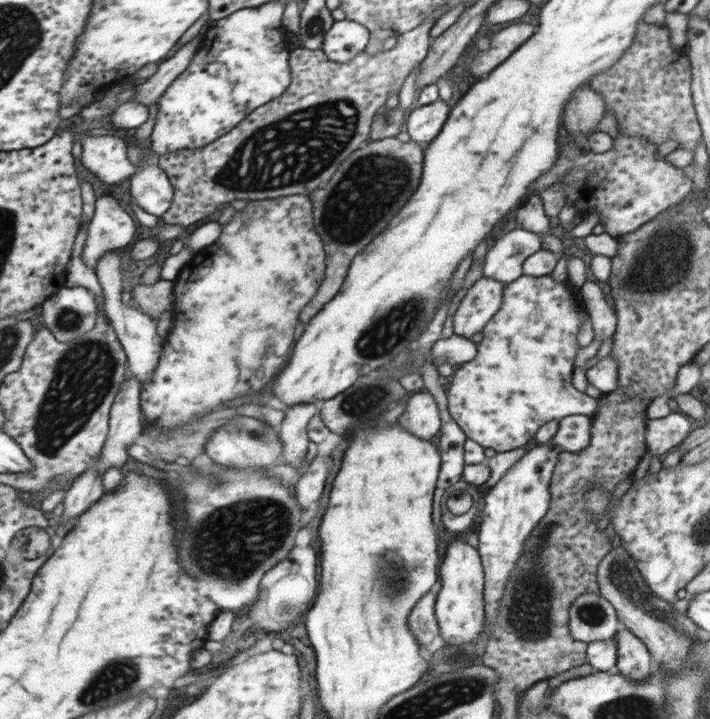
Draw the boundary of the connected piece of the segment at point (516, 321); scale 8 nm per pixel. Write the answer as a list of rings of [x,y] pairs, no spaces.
[[[522,275],[520,278],[513,280],[505,286],[503,290],[502,308],[496,315],[490,319],[486,326],[482,329],[477,338],[477,351],[475,357],[468,362],[462,364],[461,368],[455,370],[452,376],[452,384],[447,385],[447,407],[456,424],[464,431],[464,434],[470,440],[475,440],[484,449],[490,448],[496,453],[511,452],[515,449],[527,448],[532,442],[537,430],[548,424],[551,420],[560,421],[565,416],[573,414],[584,414],[591,417],[598,408],[596,399],[593,399],[586,393],[578,391],[572,385],[572,373],[575,369],[575,358],[581,347],[578,344],[577,336],[583,326],[582,312],[580,312],[580,303],[577,299],[577,294],[573,291],[572,284],[567,280],[557,282],[552,275],[544,276],[528,276]]]

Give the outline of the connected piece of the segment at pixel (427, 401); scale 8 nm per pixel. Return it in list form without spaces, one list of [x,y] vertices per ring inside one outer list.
[[[428,391],[413,392],[407,397],[400,424],[412,434],[429,440],[441,430],[440,411],[436,399]]]

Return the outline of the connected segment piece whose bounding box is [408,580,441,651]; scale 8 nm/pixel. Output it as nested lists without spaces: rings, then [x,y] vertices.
[[[439,580],[432,586],[430,592],[416,603],[408,617],[408,626],[423,651],[436,636],[440,635],[435,615],[435,602],[440,589],[441,581]]]

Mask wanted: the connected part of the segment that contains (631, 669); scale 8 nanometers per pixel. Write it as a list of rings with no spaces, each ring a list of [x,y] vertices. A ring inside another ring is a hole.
[[[628,629],[616,633],[614,637],[618,646],[617,668],[624,680],[648,680],[655,667],[644,642]]]

